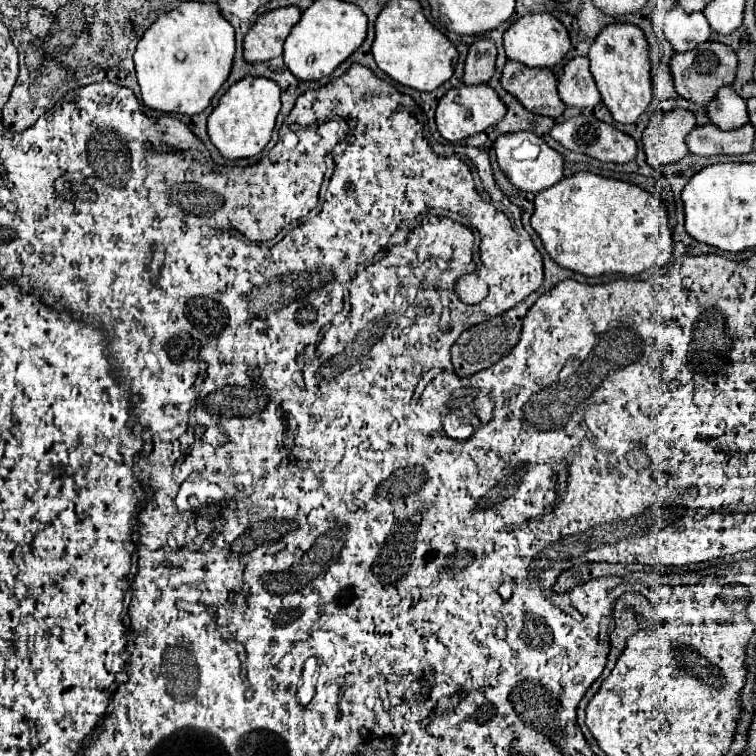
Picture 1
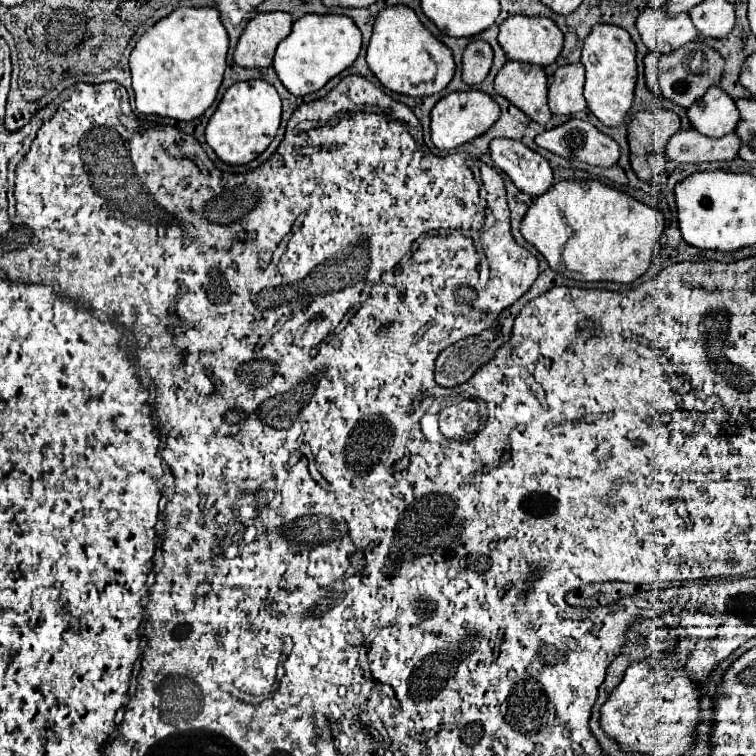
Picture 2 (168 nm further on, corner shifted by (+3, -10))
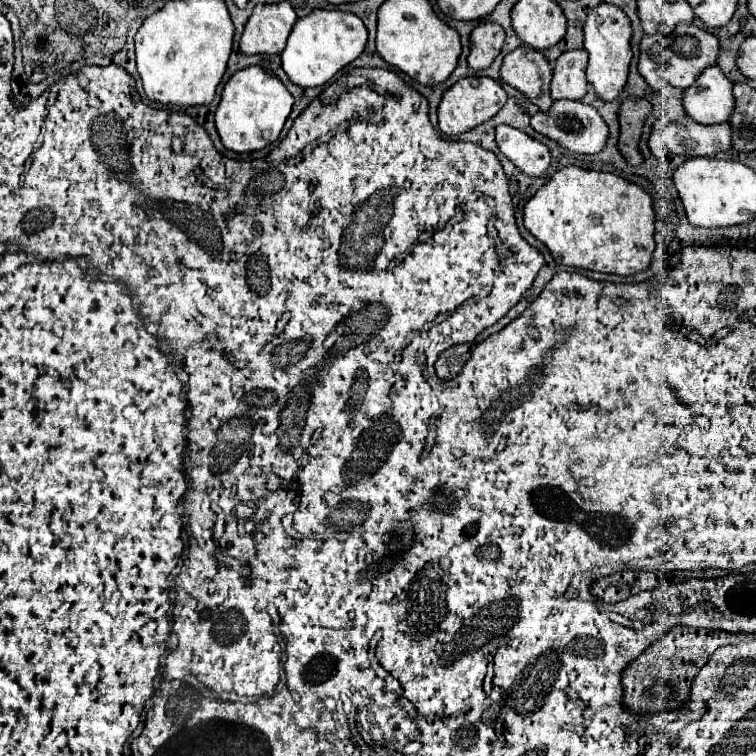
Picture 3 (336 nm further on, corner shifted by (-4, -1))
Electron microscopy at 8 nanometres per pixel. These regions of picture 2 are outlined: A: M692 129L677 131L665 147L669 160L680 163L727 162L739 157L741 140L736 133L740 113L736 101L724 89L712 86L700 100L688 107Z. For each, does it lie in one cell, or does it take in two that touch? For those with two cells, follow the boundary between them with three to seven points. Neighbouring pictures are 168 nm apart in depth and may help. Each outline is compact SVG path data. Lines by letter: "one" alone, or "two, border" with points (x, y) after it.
A: two, border (692, 128), (709, 137), (721, 137), (724, 134), (734, 133)

